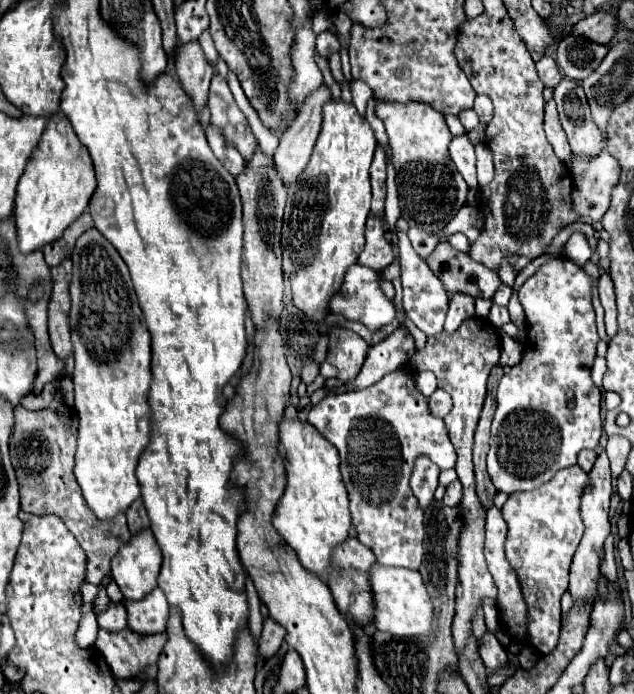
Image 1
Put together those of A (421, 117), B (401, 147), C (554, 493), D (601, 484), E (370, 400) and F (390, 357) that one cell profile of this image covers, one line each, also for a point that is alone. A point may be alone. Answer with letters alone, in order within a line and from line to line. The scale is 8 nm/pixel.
A B
C
D
E
F

